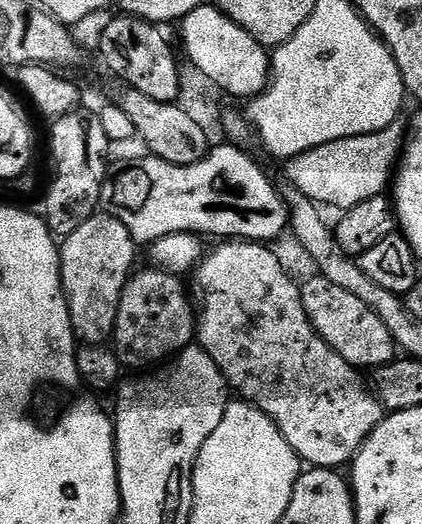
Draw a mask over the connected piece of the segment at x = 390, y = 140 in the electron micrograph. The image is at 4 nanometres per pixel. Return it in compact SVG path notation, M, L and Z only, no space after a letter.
M396 121L380 132L332 140L332 144L320 144L289 159L285 163L286 178L293 189L304 192L304 196L313 202L323 207L335 206L338 212L345 212L356 204L364 204L364 200L372 200L387 193L402 153L403 137L403 123Z

